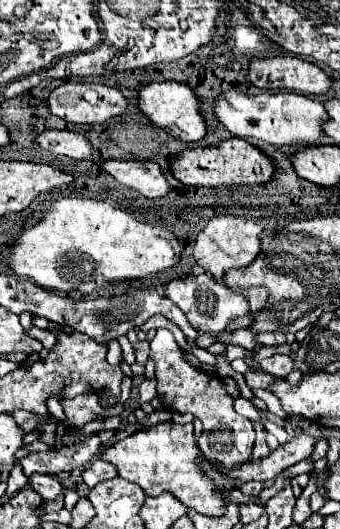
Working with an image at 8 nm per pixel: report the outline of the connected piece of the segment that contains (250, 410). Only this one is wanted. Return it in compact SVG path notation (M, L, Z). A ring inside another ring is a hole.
M238 397L238 399L234 401L234 409L236 409L236 413L248 417L250 421L258 421L258 423L262 423L260 413L258 413L258 409L256 409L256 405L254 405L252 401L248 401L248 399L244 399L244 397Z

